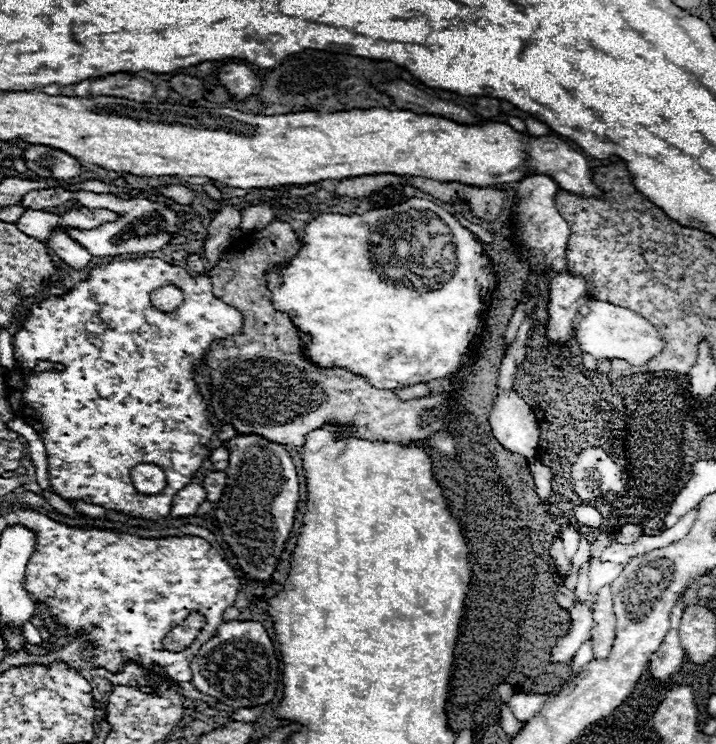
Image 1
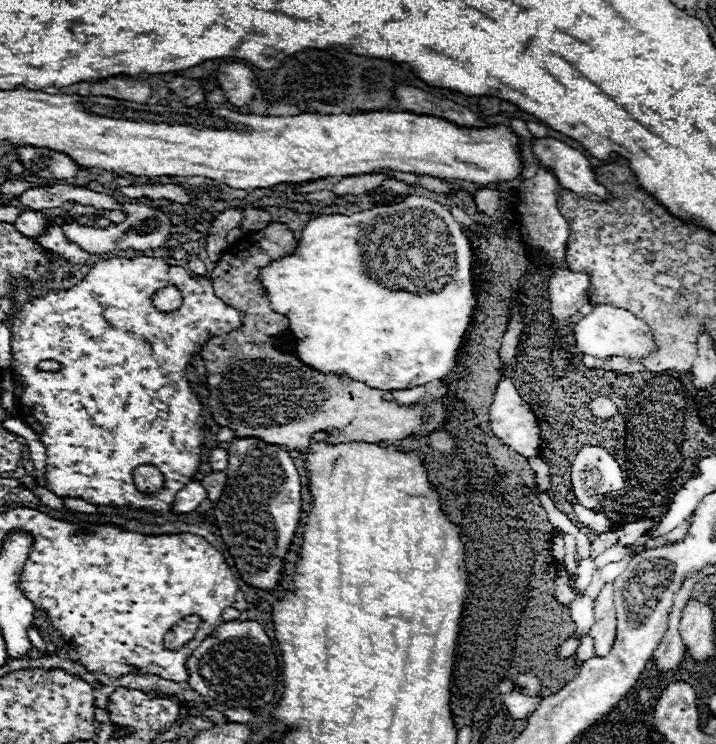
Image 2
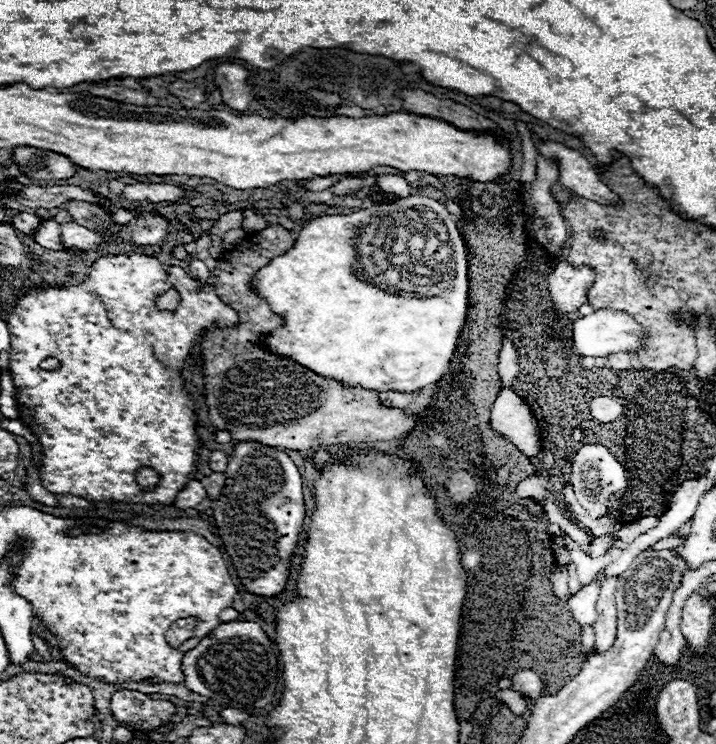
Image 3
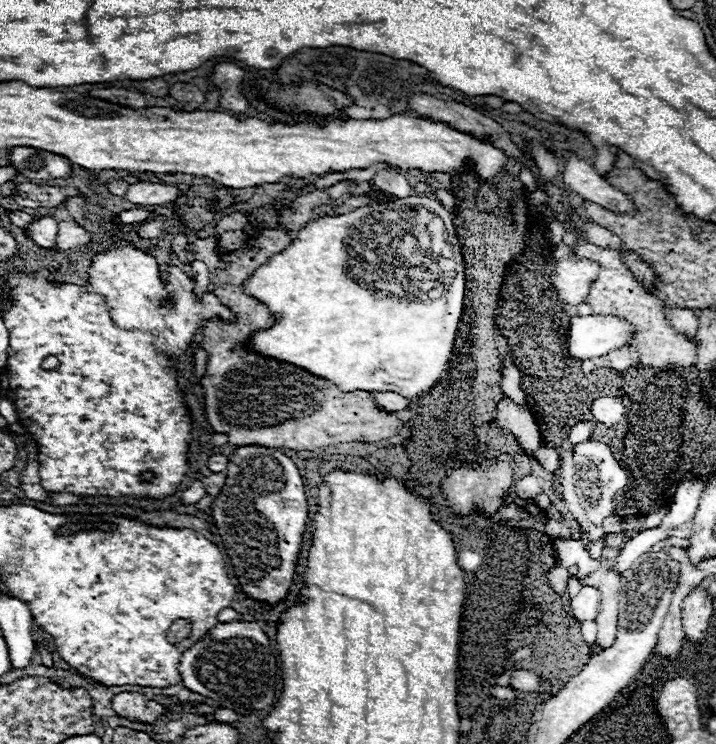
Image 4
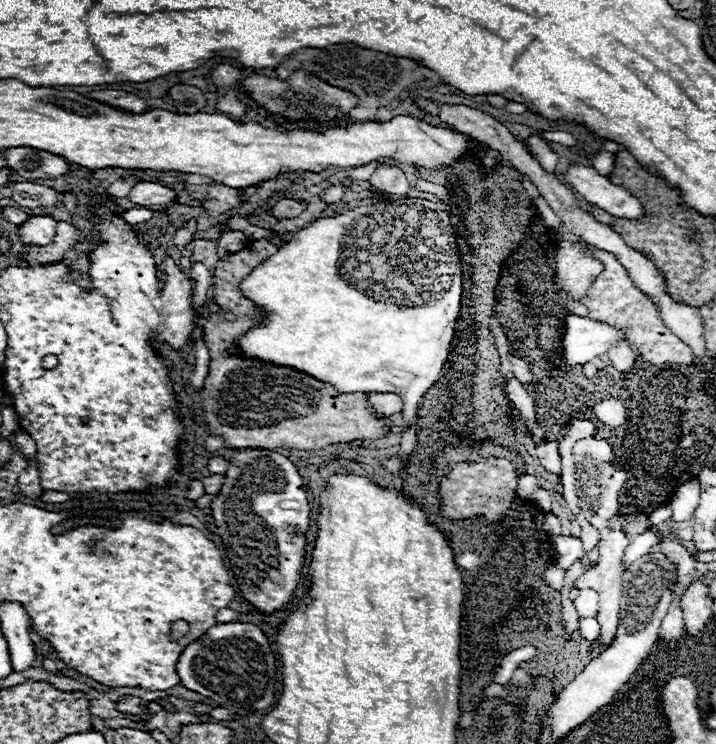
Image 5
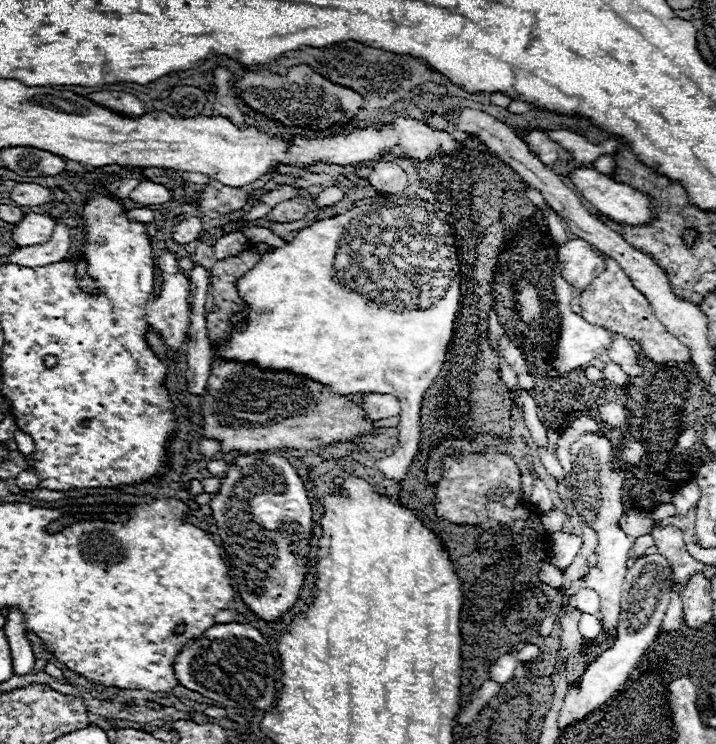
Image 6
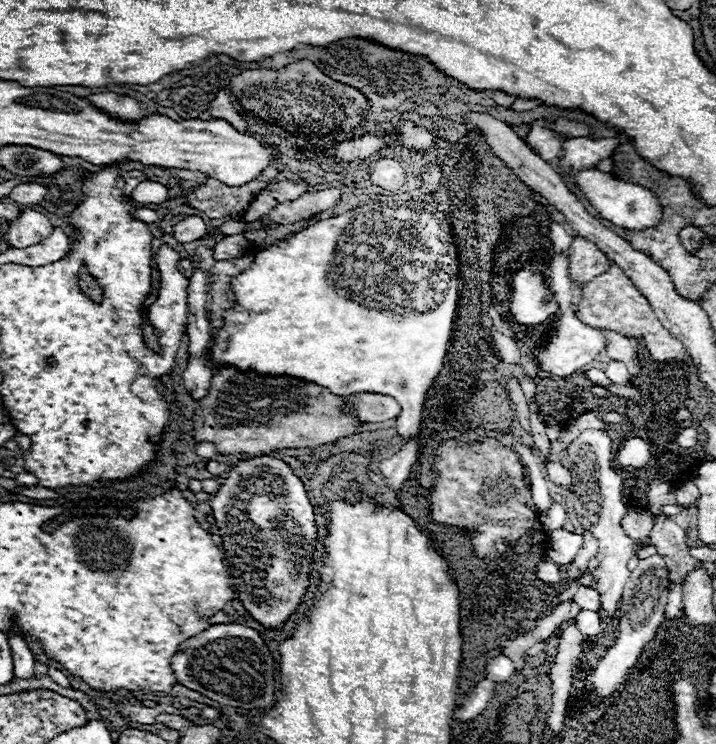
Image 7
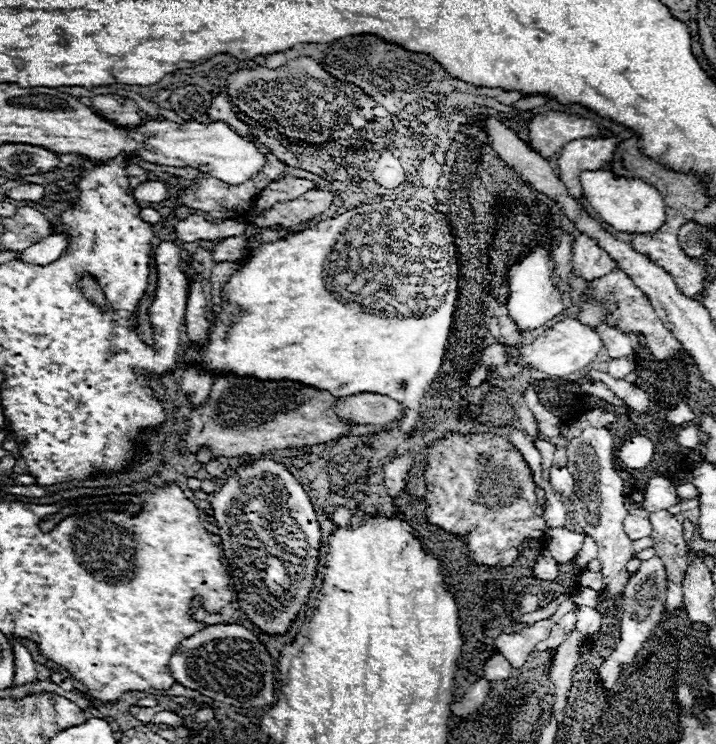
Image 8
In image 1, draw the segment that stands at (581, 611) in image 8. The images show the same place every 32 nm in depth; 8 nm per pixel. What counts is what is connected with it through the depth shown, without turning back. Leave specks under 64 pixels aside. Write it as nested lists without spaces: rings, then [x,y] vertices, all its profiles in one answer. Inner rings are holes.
[[[586,640],[584,644],[582,644],[582,648],[576,652],[576,656],[574,656],[574,670],[576,670],[576,674],[582,670],[582,666],[586,664],[586,662],[590,662],[592,660],[592,644],[590,644],[590,640]]]

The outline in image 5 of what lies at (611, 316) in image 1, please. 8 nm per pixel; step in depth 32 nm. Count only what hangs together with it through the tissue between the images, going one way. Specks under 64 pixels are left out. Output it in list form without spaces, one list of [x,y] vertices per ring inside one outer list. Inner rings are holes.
[[[566,312],[562,336],[562,368],[590,362],[594,356],[608,352],[620,338],[624,338],[624,334],[608,324],[598,324],[584,316]]]

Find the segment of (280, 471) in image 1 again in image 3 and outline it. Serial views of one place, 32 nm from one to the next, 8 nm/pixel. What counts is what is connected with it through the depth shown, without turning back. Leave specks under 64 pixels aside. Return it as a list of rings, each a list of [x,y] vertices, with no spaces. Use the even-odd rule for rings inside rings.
[[[258,442],[234,444],[232,454],[228,456],[226,486],[222,488],[220,498],[212,502],[212,510],[218,536],[222,538],[226,552],[232,558],[232,564],[244,590],[256,596],[268,596],[268,598],[280,596],[290,580],[290,558],[298,548],[298,538],[306,518],[302,476],[296,464],[290,460],[290,456],[278,448],[262,446]]]

